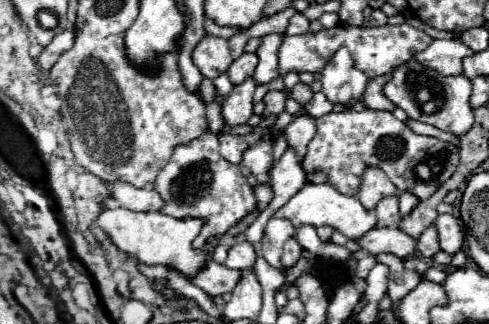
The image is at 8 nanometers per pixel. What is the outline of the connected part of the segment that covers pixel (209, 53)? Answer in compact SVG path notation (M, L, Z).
M205 35L193 51L193 63L207 79L215 79L217 75L225 73L233 63L229 41L215 35Z

